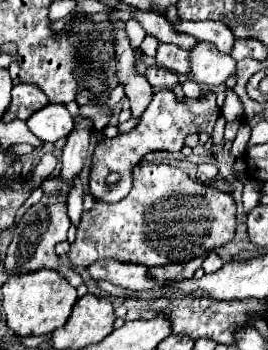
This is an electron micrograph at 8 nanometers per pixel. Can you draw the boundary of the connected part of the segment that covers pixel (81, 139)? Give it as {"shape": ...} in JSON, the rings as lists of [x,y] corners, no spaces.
{"shape":[[[77,115],[75,117],[75,129],[67,137],[67,145],[65,145],[63,157],[61,157],[61,163],[63,163],[61,177],[63,177],[63,181],[51,181],[51,179],[43,181],[41,187],[43,187],[45,193],[57,193],[57,191],[69,193],[69,185],[73,183],[73,177],[79,175],[79,171],[81,171],[81,167],[85,163],[85,157],[89,153],[91,133],[93,133],[91,117]]]}

